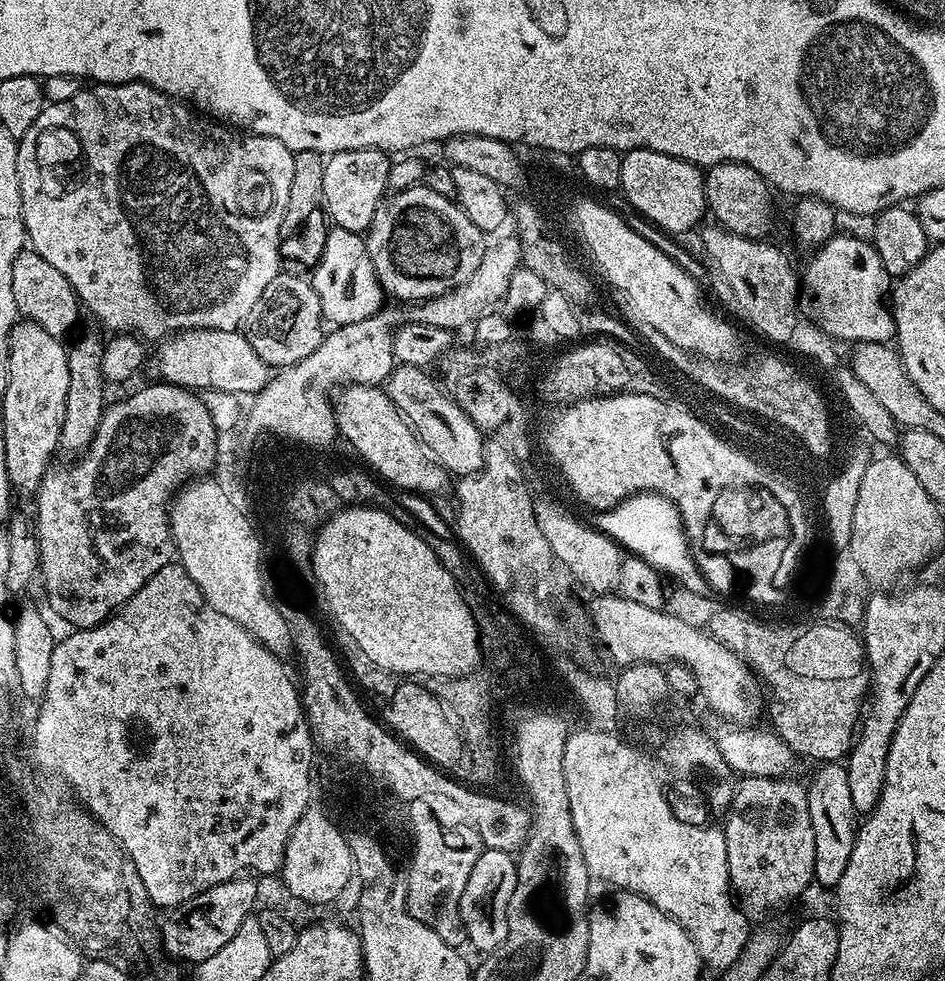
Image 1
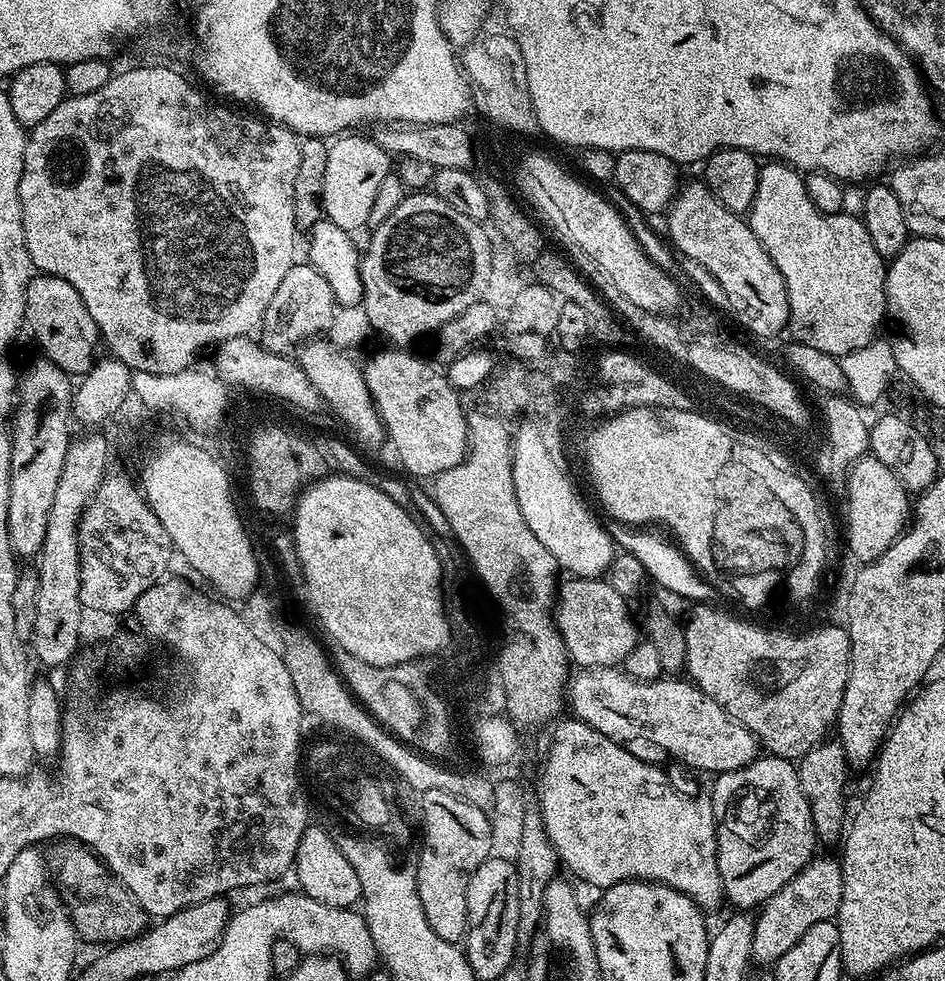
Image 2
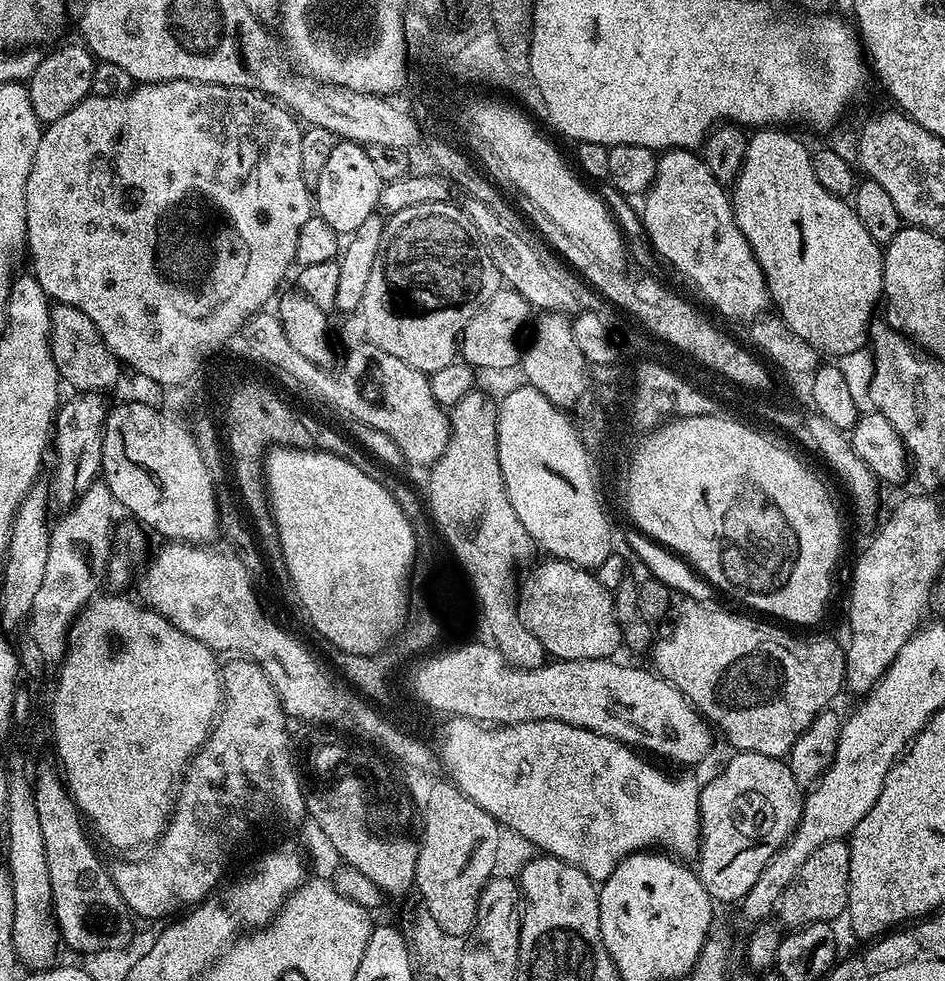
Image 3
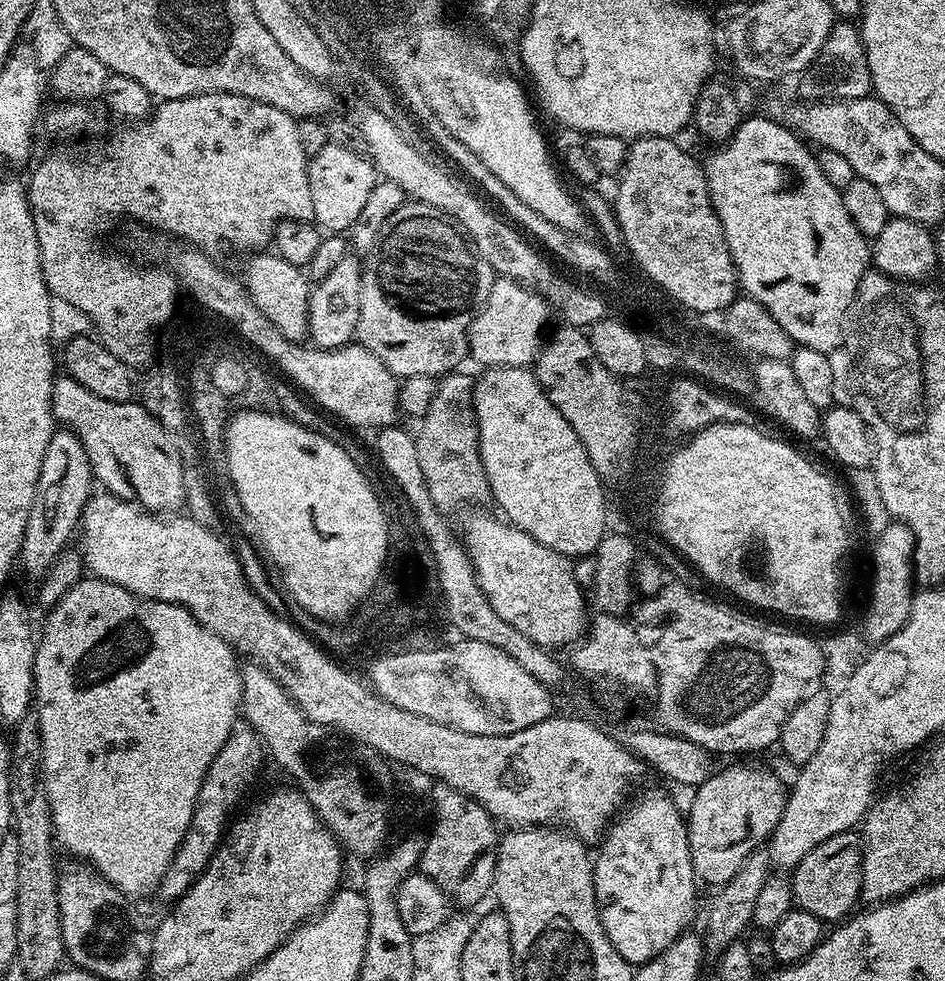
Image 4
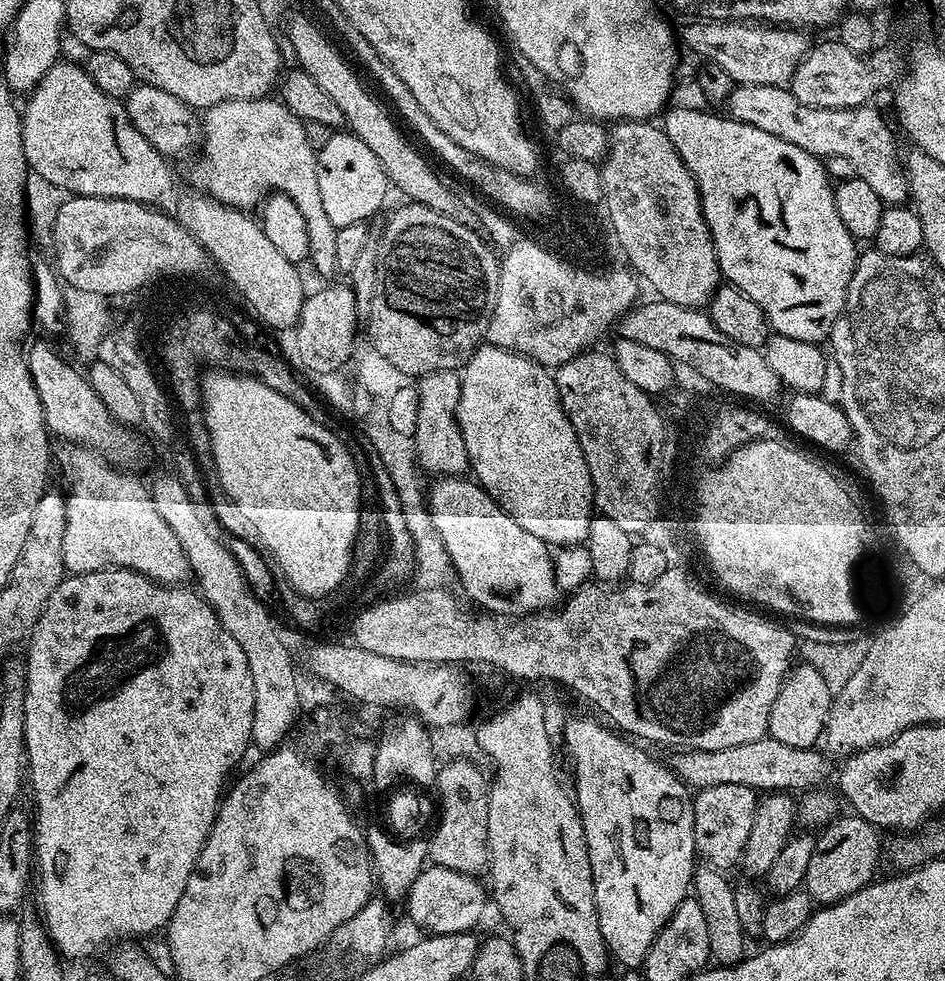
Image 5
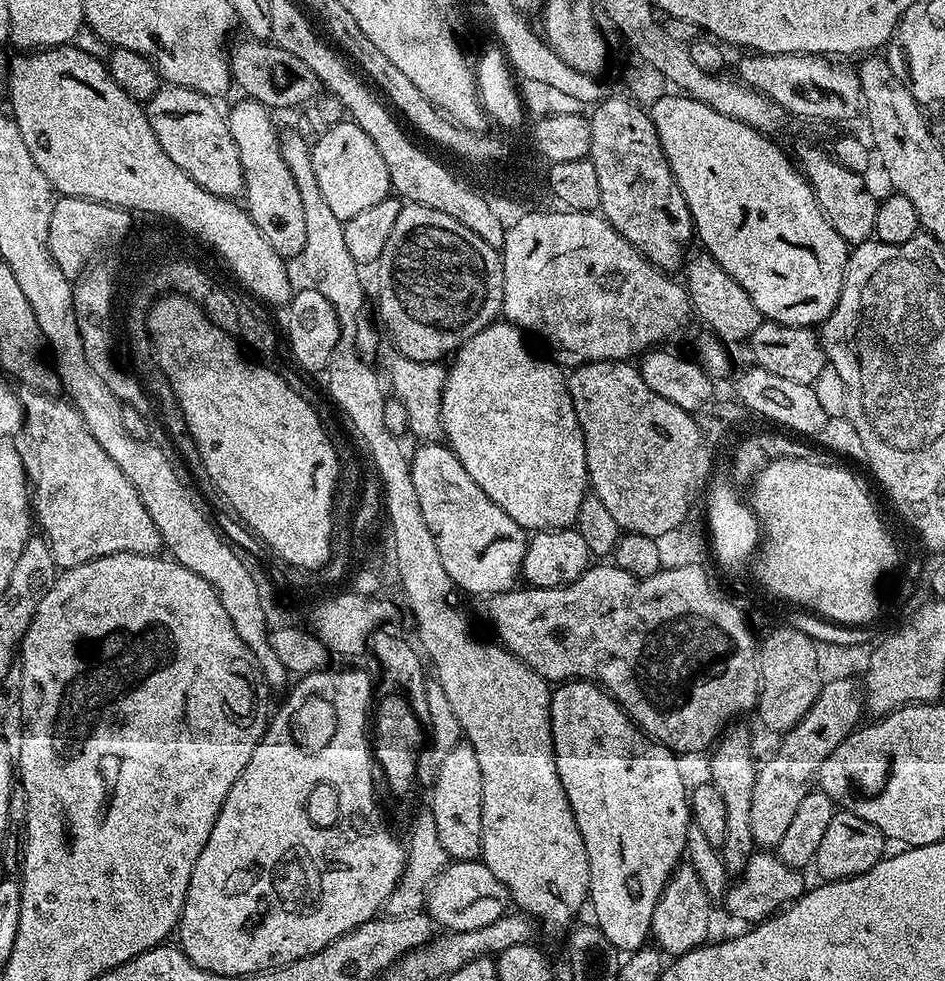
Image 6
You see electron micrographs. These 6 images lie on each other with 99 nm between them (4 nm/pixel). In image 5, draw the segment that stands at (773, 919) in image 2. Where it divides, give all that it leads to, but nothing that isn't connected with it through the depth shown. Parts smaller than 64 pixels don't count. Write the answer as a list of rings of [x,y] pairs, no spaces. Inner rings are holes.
[[[837,815],[832,823],[816,836],[814,854],[810,854],[810,866],[806,869],[802,888],[820,906],[836,904],[840,900],[850,898],[850,894],[862,890],[878,876],[876,867],[880,864],[880,856],[882,860],[881,833],[862,817],[847,815]]]

